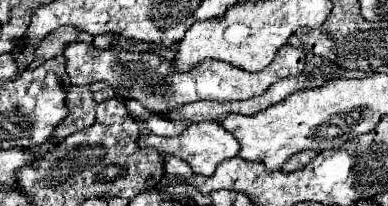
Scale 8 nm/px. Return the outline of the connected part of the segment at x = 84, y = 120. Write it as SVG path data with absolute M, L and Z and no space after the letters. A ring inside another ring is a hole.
M105 81L83 85L83 87L71 87L67 93L69 115L61 119L61 123L57 125L55 137L51 137L51 143L57 143L67 135L81 131L85 127L91 127L95 123L95 107L101 101L111 97L115 97L115 93Z

